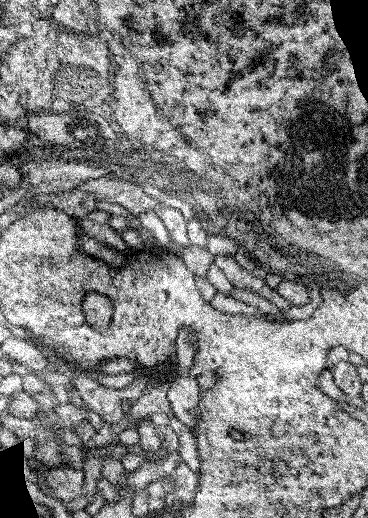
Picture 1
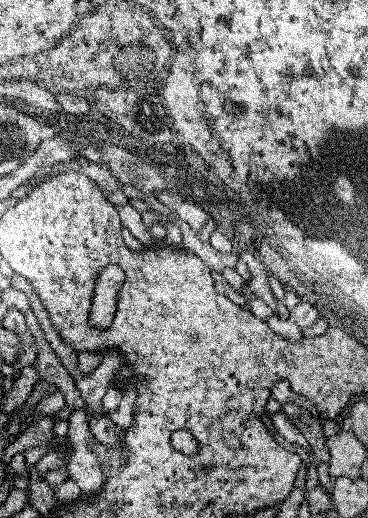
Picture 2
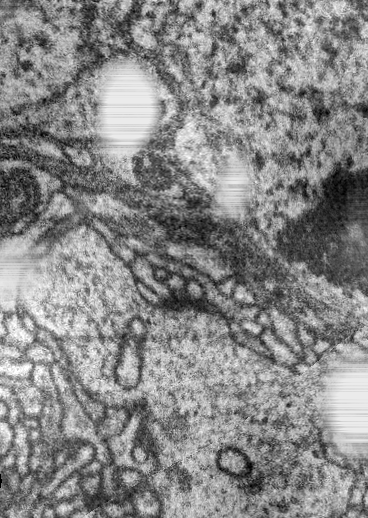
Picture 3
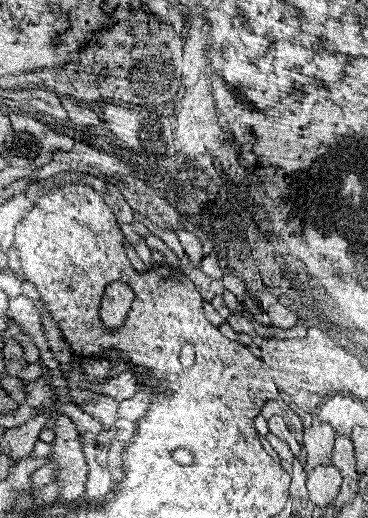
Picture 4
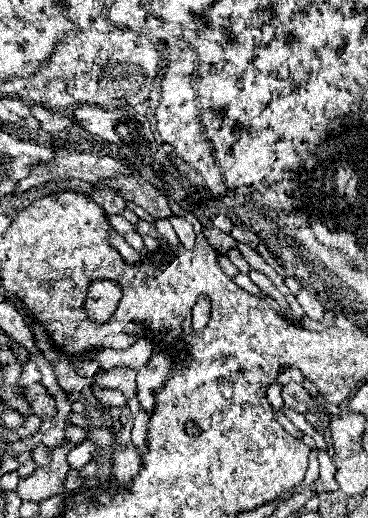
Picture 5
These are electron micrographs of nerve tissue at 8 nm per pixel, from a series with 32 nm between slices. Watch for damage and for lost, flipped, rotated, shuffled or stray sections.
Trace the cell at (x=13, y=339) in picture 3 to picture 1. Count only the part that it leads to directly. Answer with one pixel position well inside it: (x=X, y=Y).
(x=0, y=333)

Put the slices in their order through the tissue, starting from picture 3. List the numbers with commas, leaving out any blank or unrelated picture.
3, 2, 4, 5, 1

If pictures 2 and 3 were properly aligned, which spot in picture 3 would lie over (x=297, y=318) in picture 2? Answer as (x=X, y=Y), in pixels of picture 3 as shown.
(x=359, y=338)

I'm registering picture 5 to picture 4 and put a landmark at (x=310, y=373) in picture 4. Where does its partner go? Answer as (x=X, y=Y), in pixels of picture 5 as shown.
(x=340, y=366)

